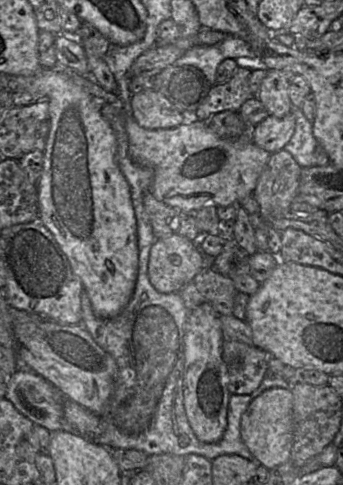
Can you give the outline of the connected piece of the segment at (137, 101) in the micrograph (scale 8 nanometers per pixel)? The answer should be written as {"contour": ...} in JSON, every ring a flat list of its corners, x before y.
{"contour":[[153,89,132,95,131,113,138,124,146,129,174,128,184,122,183,112]]}

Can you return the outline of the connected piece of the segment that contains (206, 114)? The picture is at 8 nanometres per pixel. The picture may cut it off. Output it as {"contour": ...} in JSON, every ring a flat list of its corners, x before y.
{"contour":[[238,67,228,82,215,84,196,110,197,121,208,121,214,114,223,111,239,112,241,106,254,96,249,86,250,75,250,69]]}

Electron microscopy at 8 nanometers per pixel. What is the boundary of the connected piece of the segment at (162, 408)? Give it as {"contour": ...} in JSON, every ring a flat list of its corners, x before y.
{"contour":[[120,98,102,105,101,113,111,125,117,139,117,162,127,180,132,205,137,220,139,250,138,276,133,295,116,317,98,318,92,309,87,292,81,295,82,323,94,341,108,352,117,364,114,390,102,415,104,433,98,443,109,449,137,449,147,455,198,454,213,461,223,454,236,454,261,465,241,438,241,419,251,404,252,395,231,394,228,405,227,427,221,440,216,443,201,442,194,434,184,408,184,336,189,315,179,293,163,294,157,291,148,277,149,256,155,242,152,225,145,210,143,198,150,192,154,170,135,163,129,156,129,140,126,131,125,104]]}

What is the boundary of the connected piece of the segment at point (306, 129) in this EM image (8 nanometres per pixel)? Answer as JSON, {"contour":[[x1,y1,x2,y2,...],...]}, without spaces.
{"contour":[[293,107,291,113,295,117,295,130,292,138,283,149,288,151,302,167,317,165,315,149,318,145,313,135,313,123,304,115,301,107]]}

